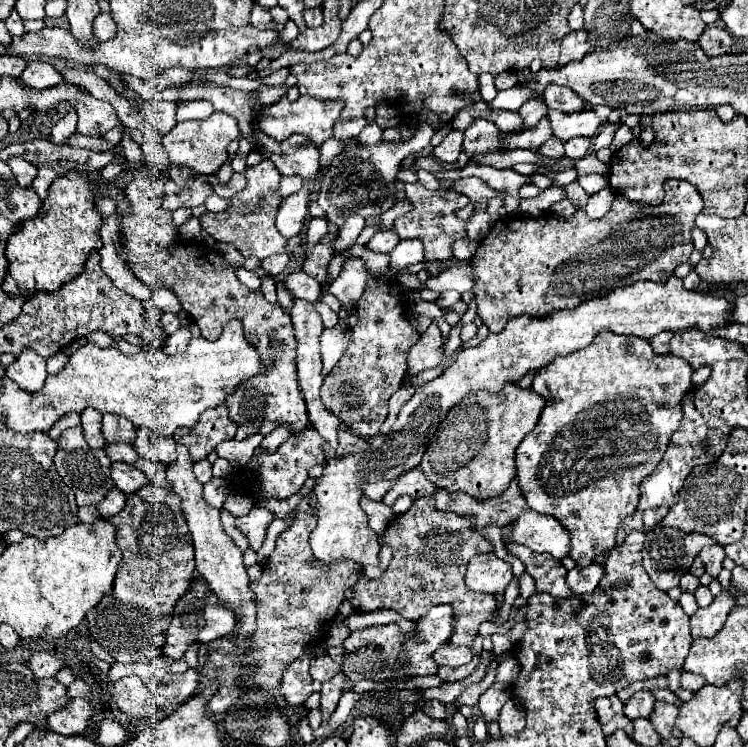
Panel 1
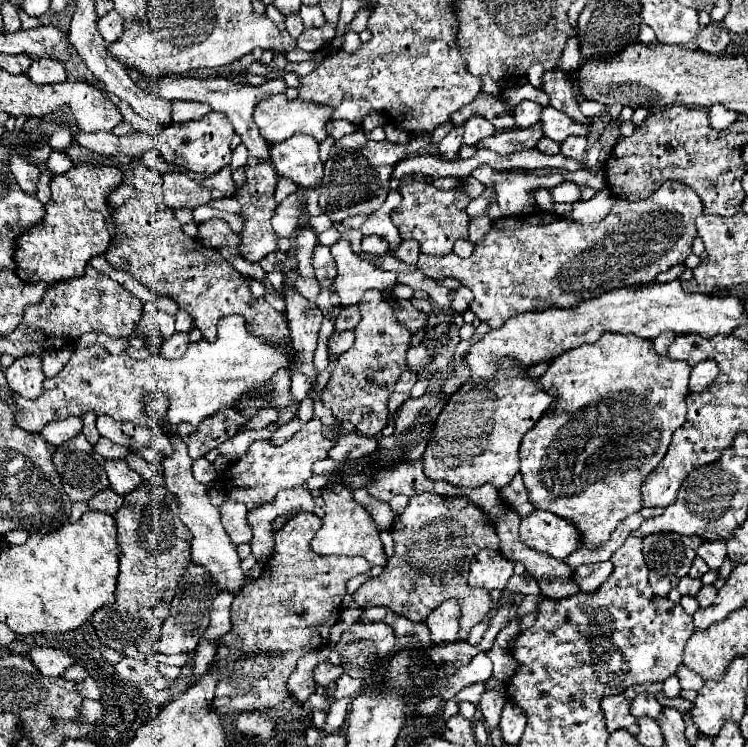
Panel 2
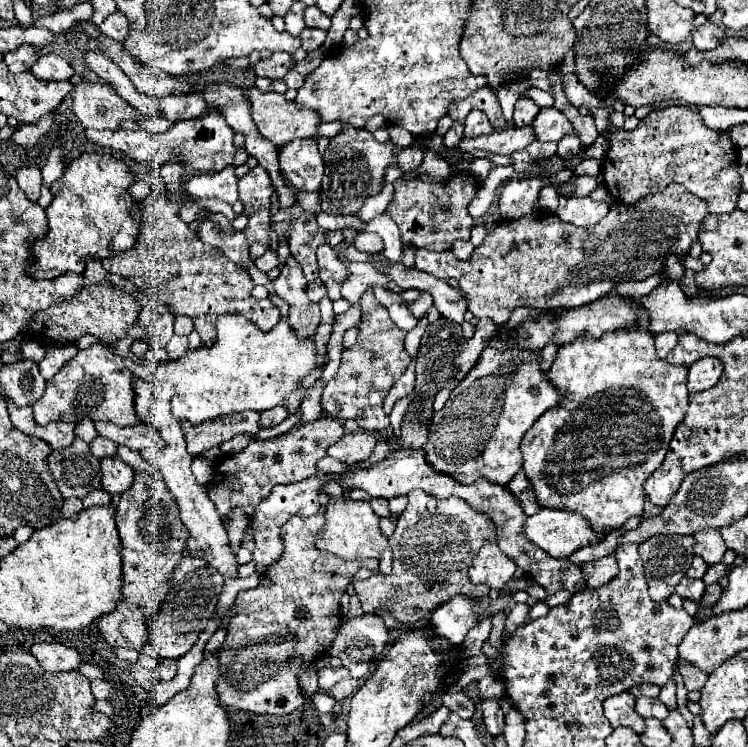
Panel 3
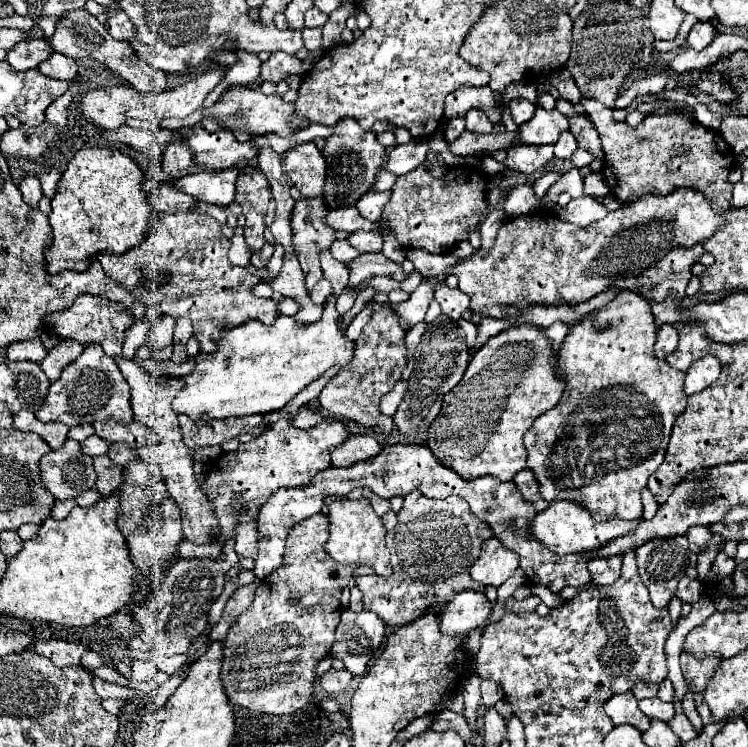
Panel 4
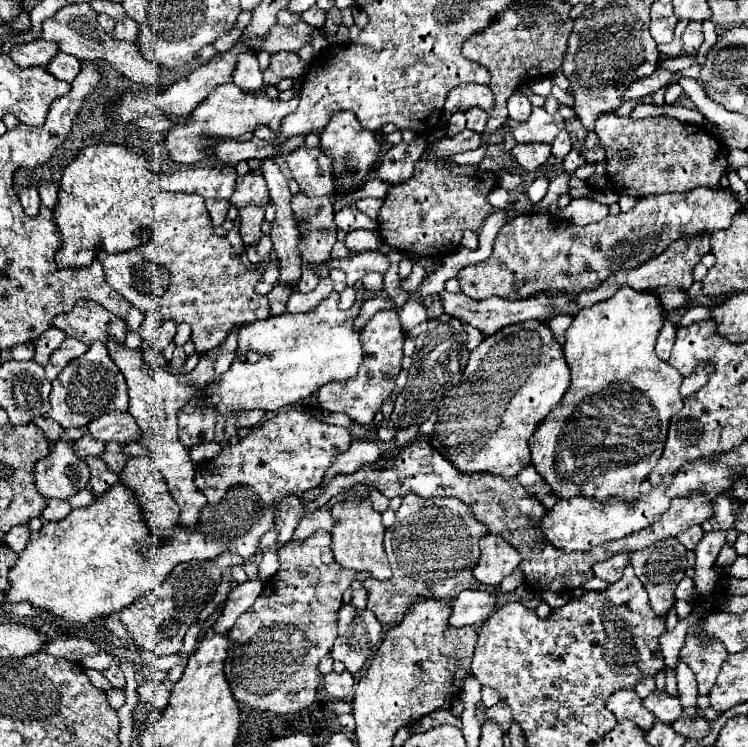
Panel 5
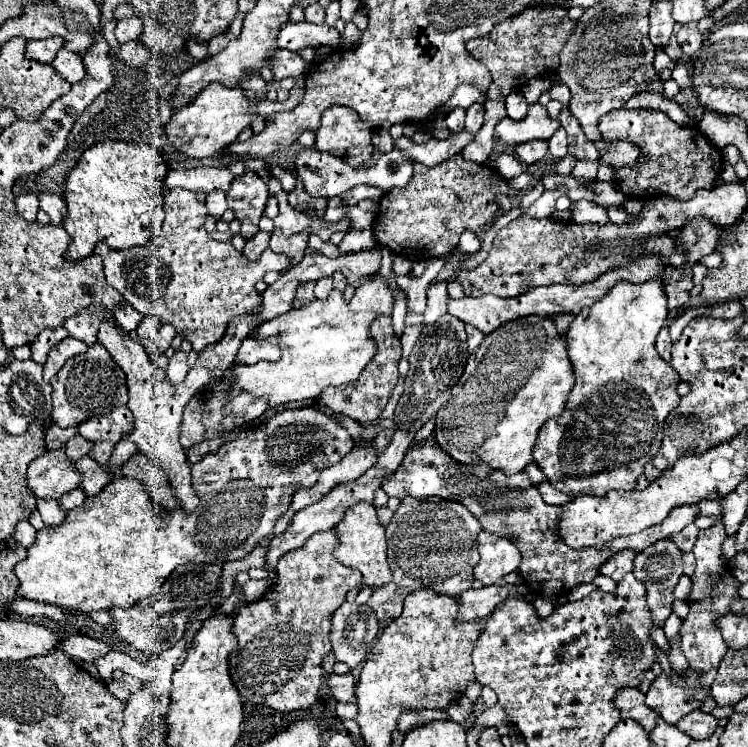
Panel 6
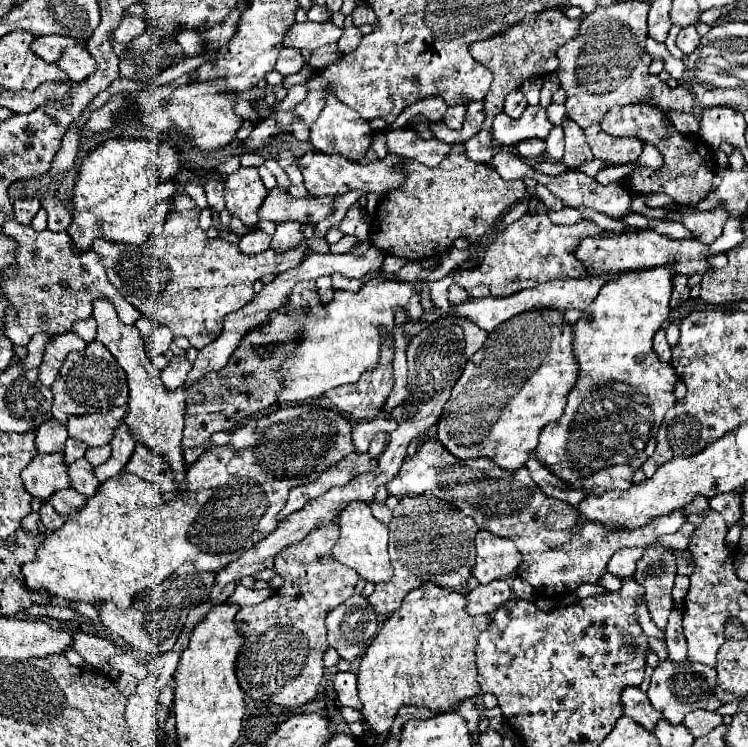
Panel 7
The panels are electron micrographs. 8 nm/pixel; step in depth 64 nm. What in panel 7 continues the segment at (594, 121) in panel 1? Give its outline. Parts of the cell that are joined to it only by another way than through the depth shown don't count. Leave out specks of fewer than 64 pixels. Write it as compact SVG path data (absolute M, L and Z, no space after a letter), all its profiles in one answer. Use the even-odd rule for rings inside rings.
M528 106L520 118L510 118L504 112L498 114L492 122L492 136L500 144L518 144L528 138L546 138L552 130L552 124L546 118L542 106Z

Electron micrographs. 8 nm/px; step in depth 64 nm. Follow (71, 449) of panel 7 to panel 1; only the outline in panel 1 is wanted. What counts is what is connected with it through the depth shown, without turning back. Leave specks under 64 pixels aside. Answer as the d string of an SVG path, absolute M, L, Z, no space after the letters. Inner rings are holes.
M106 444L104 452L112 462L118 460L118 462L130 462L132 464L138 458L136 450L132 446L128 446L128 444Z

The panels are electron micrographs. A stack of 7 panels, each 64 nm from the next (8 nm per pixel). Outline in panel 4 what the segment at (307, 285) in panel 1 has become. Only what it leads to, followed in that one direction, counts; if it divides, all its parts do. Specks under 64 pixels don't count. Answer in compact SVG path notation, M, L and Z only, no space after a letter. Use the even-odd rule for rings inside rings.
M322 278L322 280L308 292L308 296L310 296L310 300L312 300L314 304L324 304L330 294L332 294L332 284L330 284L326 278Z

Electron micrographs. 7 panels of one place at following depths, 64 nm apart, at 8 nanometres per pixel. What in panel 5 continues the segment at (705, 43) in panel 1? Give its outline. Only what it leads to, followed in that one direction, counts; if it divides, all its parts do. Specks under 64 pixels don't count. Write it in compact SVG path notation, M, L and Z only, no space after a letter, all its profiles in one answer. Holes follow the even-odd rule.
M690 22L682 34L682 42L684 42L684 52L686 54L696 54L698 48L704 42L704 34L702 34L702 22Z

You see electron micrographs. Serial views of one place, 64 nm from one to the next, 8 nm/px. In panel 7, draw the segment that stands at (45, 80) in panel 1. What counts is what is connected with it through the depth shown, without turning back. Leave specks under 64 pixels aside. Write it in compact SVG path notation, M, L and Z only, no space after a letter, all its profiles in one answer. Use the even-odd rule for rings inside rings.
M84 44L66 48L66 52L62 52L58 64L68 74L70 80L86 80L96 70L96 60L94 60L94 56L90 56L90 52L86 50Z

